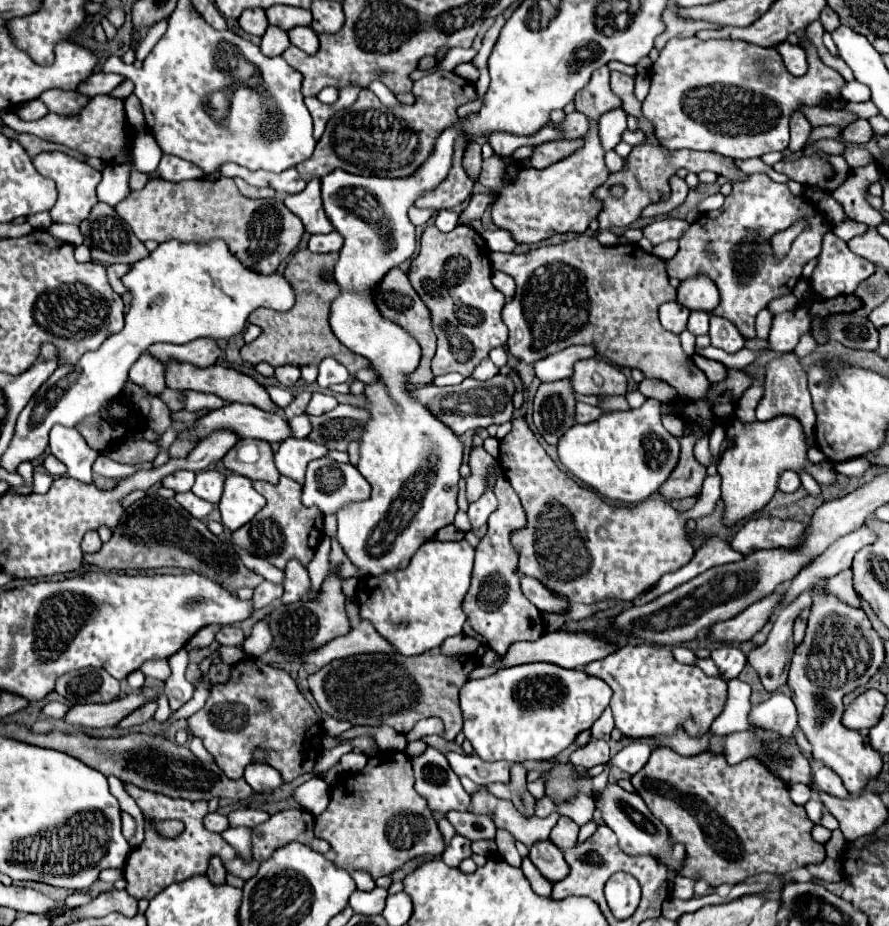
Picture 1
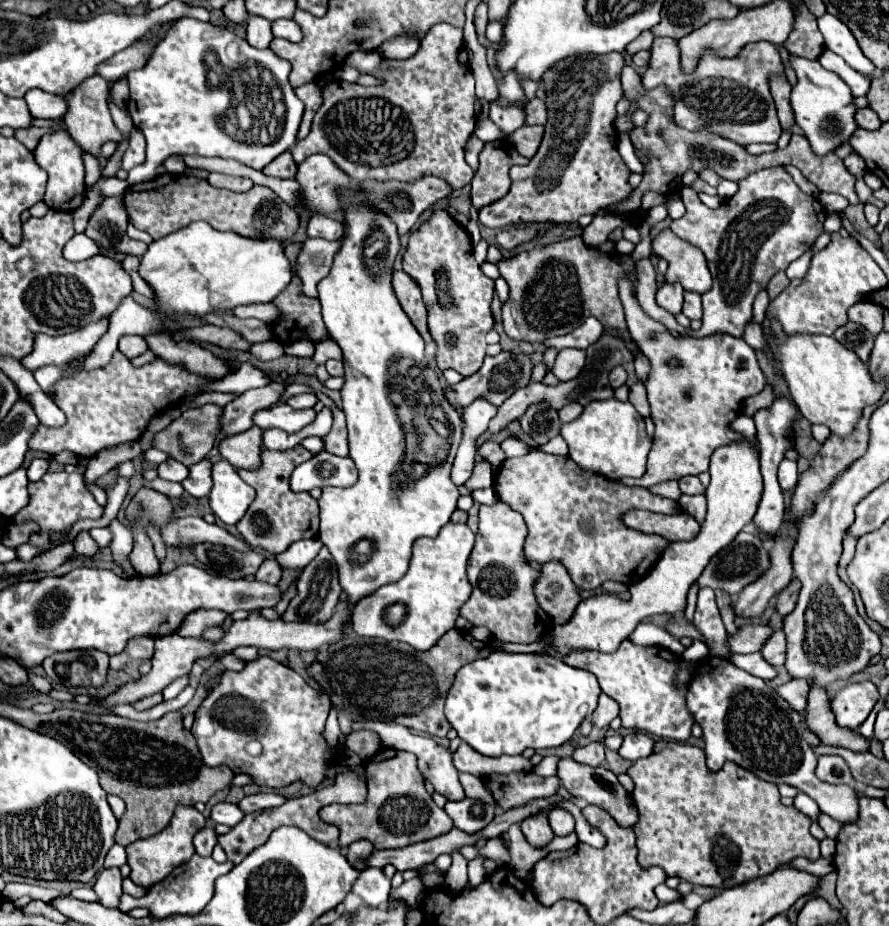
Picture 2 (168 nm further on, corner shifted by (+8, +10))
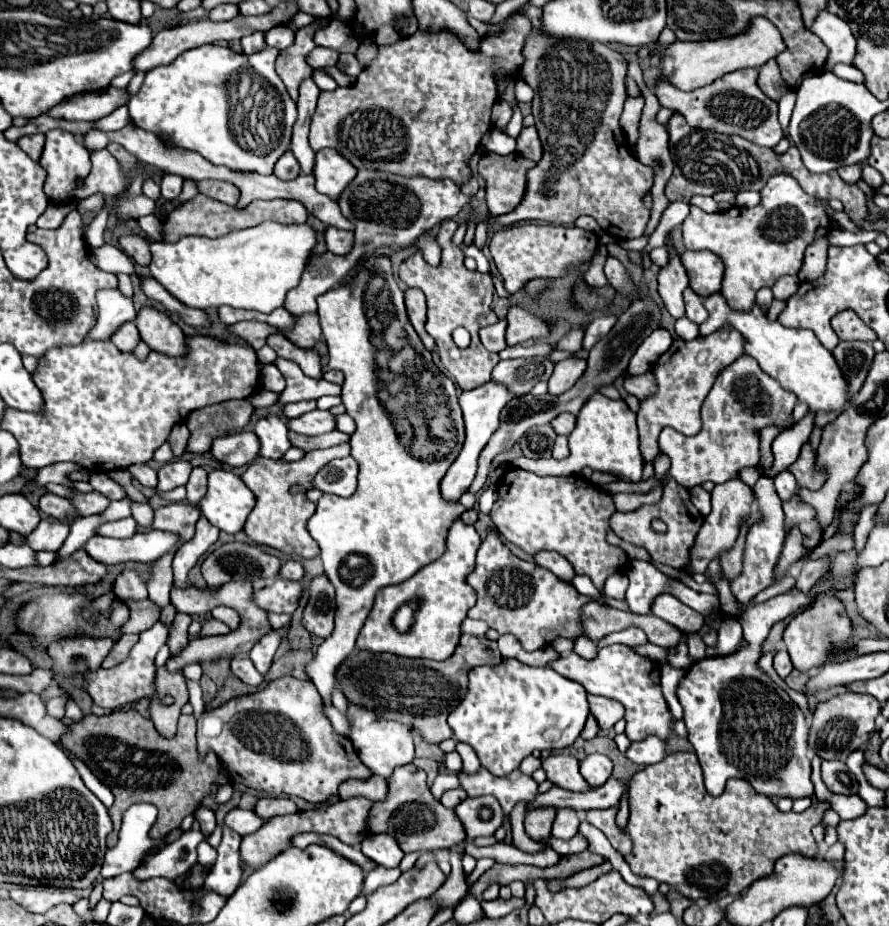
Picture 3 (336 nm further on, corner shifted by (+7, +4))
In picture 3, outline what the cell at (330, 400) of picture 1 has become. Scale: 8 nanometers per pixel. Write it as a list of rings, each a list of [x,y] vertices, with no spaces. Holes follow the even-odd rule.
[[[306,400],[306,402],[296,402],[296,404],[290,404],[290,406],[284,406],[284,416],[286,418],[296,418],[296,416],[302,416],[310,410],[316,408],[316,400]]]

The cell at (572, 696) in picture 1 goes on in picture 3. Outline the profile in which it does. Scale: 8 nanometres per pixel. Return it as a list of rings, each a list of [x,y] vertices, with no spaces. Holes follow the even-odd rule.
[[[512,658],[496,666],[476,666],[468,672],[468,694],[448,716],[458,742],[474,748],[480,764],[504,776],[534,750],[560,750],[574,744],[590,716],[588,692],[582,684],[560,676],[550,666],[534,668]]]

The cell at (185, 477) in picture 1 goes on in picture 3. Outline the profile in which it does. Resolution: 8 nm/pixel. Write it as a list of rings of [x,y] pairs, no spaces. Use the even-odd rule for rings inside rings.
[[[172,460],[164,464],[158,472],[158,490],[172,490],[178,486],[184,486],[188,482],[188,476],[192,472],[192,464],[188,460]]]

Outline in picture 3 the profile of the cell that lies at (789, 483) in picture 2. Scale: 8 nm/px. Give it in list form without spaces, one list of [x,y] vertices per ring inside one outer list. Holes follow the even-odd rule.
[[[782,470],[782,472],[774,478],[774,486],[776,486],[778,496],[786,502],[786,500],[790,500],[790,498],[794,496],[794,492],[796,492],[796,488],[798,488],[798,482],[796,482],[796,478],[794,478],[794,474],[792,474],[790,470]]]

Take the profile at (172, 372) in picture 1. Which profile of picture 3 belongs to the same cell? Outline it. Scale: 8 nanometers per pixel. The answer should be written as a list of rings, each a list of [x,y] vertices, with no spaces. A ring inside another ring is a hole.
[[[144,306],[136,316],[136,326],[140,330],[140,338],[150,346],[150,350],[162,352],[166,356],[182,358],[188,352],[186,336],[178,324],[174,324],[162,312]]]

